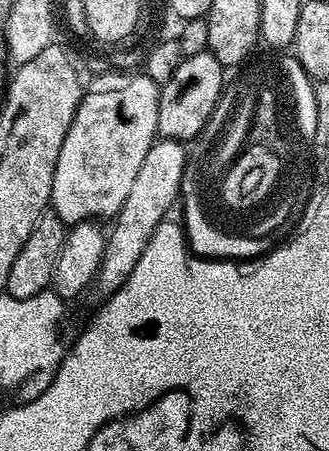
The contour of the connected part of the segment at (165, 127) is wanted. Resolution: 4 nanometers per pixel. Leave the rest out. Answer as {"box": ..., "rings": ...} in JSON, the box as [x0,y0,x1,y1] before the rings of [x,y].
{"box":[158,51,226,143],"rings":[[[210,51],[185,57],[181,66],[174,71],[160,91],[160,111],[158,115],[158,133],[161,138],[181,143],[191,142],[200,136],[207,125],[220,94],[226,86],[225,66]]]}

